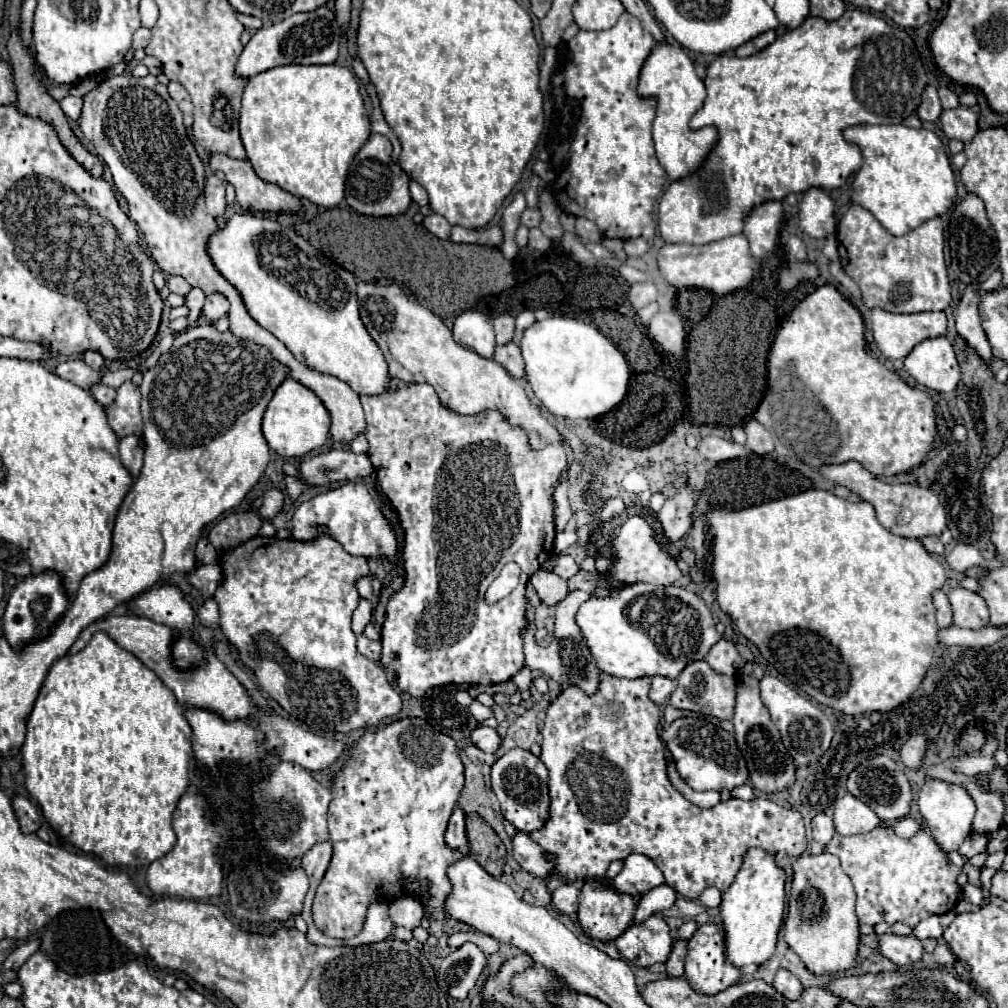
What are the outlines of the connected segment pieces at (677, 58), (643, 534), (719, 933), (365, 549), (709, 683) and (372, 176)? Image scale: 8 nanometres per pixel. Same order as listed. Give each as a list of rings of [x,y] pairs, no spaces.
[[[660,44],[652,50],[648,60],[644,62],[644,68],[640,72],[640,84],[638,84],[640,96],[656,96],[658,108],[656,108],[656,120],[654,120],[654,144],[656,144],[656,158],[668,172],[670,180],[686,178],[702,166],[710,150],[716,146],[718,130],[714,126],[708,128],[690,128],[690,118],[696,110],[702,108],[706,90],[704,82],[696,76],[692,60],[674,44]]]
[[[638,514],[630,516],[624,522],[624,526],[618,530],[612,546],[614,546],[616,554],[614,554],[614,568],[610,570],[610,576],[612,576],[612,582],[616,588],[626,586],[626,584],[636,584],[636,582],[650,582],[656,586],[668,586],[680,578],[680,570],[676,566],[676,560],[670,554],[666,554],[666,550],[658,544],[652,526]]]
[[[714,922],[698,926],[694,936],[688,940],[688,954],[686,954],[686,980],[690,982],[690,986],[702,994],[718,994],[728,986],[736,984],[740,976],[742,976],[740,968],[736,968],[726,960],[726,940],[722,926]]]
[[[346,482],[334,490],[314,496],[308,502],[302,502],[298,506],[298,510],[294,512],[292,524],[294,524],[294,528],[292,528],[294,540],[312,540],[312,534],[316,534],[314,526],[326,524],[328,534],[334,536],[346,548],[346,552],[350,552],[354,556],[364,556],[364,558],[386,556],[390,560],[394,560],[394,556],[396,556],[396,536],[394,536],[390,524],[384,520],[382,512],[376,508],[376,504],[364,484]]]
[[[704,660],[690,662],[690,666],[686,666],[686,670],[682,670],[682,674],[676,678],[676,690],[670,694],[668,704],[676,708],[716,716],[720,720],[730,720],[736,704],[736,684],[738,684],[736,676],[718,674]]]
[[[372,134],[356,154],[346,178],[346,202],[356,212],[366,216],[396,216],[408,210],[412,202],[408,190],[410,178],[400,166],[392,162],[390,154],[392,154],[392,144],[382,134]]]

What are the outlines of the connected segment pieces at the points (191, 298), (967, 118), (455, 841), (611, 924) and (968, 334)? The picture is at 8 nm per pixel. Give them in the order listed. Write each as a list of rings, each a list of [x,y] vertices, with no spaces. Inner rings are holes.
[[[192,288],[192,290],[188,292],[188,296],[186,296],[186,306],[190,308],[190,314],[188,314],[190,326],[196,324],[198,316],[200,316],[200,310],[202,310],[202,306],[204,306],[204,300],[206,300],[206,294],[204,294],[202,290]]]
[[[968,106],[944,110],[940,116],[940,122],[942,122],[942,130],[948,138],[956,138],[964,144],[968,144],[970,138],[974,138],[974,134],[978,132],[978,116]]]
[[[454,808],[448,830],[446,830],[446,844],[450,848],[462,850],[468,848],[468,836],[466,836],[466,814],[462,812],[462,808]]]
[[[586,880],[578,894],[578,920],[582,930],[596,940],[614,940],[620,936],[632,922],[636,904],[640,898],[630,898],[630,894],[618,894],[610,882],[602,880]],[[584,904],[584,906],[582,906]]]
[[[968,286],[966,292],[962,294],[962,300],[958,304],[958,314],[956,314],[956,330],[960,338],[966,340],[966,344],[986,362],[992,362],[992,350],[986,338],[986,332],[982,330],[980,324],[980,314],[978,314],[978,288]]]

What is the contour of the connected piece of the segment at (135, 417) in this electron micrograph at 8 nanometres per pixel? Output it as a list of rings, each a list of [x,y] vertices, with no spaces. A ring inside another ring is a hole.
[[[126,382],[118,388],[116,400],[106,408],[108,424],[114,428],[118,438],[128,434],[142,434],[142,416],[140,416],[140,390]]]

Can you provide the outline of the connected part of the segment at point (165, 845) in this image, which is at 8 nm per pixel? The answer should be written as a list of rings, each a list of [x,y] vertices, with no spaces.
[[[96,632],[88,646],[80,650],[78,654],[58,658],[44,684],[40,686],[40,694],[34,702],[34,708],[26,722],[26,740],[22,744],[22,764],[24,764],[24,776],[26,776],[26,788],[30,796],[38,802],[46,822],[62,836],[66,838],[74,848],[94,854],[102,858],[110,866],[148,866],[156,858],[162,858],[168,854],[176,842],[176,834],[172,830],[172,814],[176,810],[178,800],[188,790],[188,776],[190,776],[190,756],[192,756],[192,728],[188,720],[184,718],[184,706],[176,700],[174,692],[162,684],[162,680],[146,668],[134,654],[120,648],[106,632]]]

